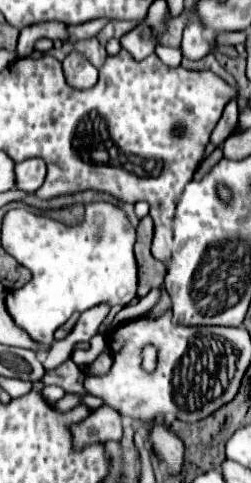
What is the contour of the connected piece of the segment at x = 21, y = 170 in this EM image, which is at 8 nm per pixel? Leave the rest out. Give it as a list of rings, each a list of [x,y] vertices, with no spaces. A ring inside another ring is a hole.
[[[26,159],[16,165],[16,187],[20,191],[32,193],[42,187],[46,179],[46,163],[42,159]]]

